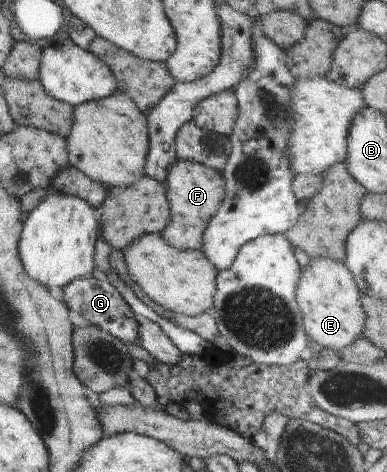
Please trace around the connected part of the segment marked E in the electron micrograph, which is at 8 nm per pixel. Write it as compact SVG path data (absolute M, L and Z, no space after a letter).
M315 258L302 270L296 289L296 300L303 316L307 337L321 348L340 352L360 337L366 315L361 305L361 293L344 263L327 258Z

